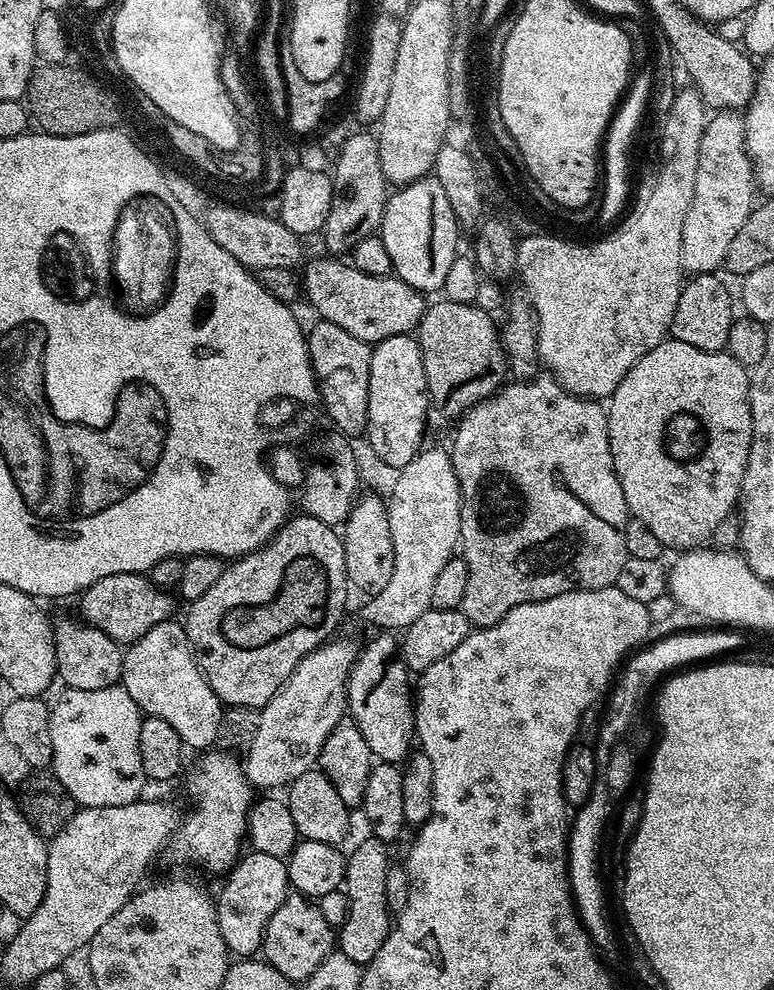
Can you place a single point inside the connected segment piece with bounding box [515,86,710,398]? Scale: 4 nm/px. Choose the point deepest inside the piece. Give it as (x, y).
(599, 307)

